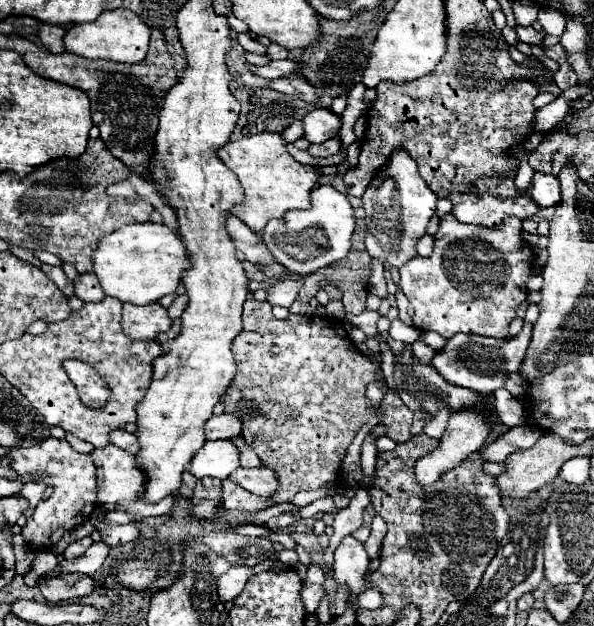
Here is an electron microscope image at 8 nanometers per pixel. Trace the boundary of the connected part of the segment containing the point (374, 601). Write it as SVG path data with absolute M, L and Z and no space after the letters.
M373 587L373 589L367 589L367 591L363 593L363 597L358 599L357 607L379 609L379 607L383 605L383 599L381 599L381 597L383 597L383 595L377 595L377 587Z

